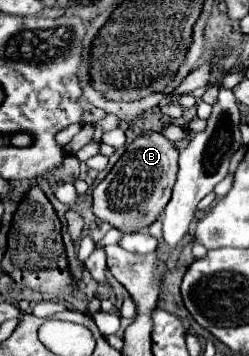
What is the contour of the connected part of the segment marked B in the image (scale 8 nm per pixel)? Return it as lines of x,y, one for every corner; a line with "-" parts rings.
143,133
135,139
109,175
93,189
93,213
119,229
121,233
137,233
159,219
161,211
171,199
171,191
177,179
179,147
159,133

